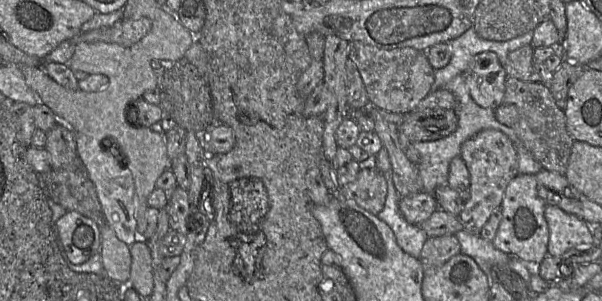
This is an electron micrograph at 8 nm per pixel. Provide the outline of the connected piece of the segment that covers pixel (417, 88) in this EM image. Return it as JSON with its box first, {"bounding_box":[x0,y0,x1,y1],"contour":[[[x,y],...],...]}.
{"bounding_box":[348,41,435,114],"contour":[[[360,41],[349,42],[349,47],[348,58],[360,72],[370,105],[391,113],[407,114],[419,111],[417,106],[432,92],[435,78],[427,51],[411,47],[385,50]]]}

